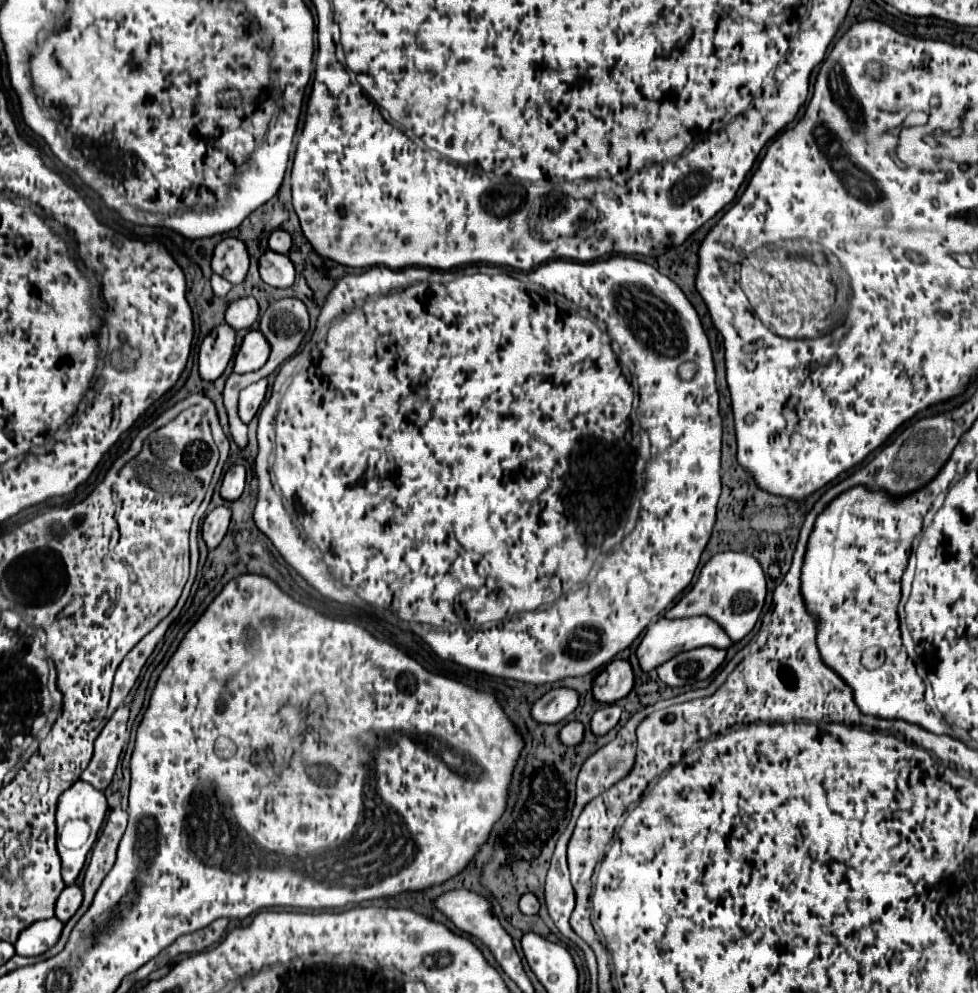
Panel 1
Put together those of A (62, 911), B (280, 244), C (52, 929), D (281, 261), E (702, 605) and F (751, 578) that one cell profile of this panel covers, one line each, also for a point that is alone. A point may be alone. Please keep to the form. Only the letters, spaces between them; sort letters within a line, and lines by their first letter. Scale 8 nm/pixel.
A
B
C
D
E F

